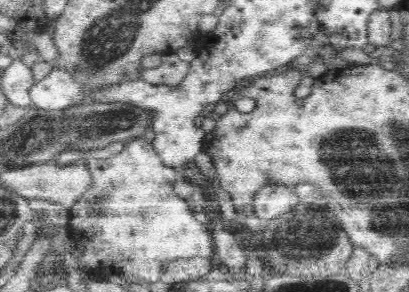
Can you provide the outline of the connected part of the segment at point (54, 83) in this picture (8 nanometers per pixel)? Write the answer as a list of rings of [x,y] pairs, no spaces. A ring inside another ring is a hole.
[[[51,70],[45,77],[39,79],[29,91],[29,107],[61,110],[71,103],[71,99],[81,97],[81,86],[71,80],[65,70]]]

